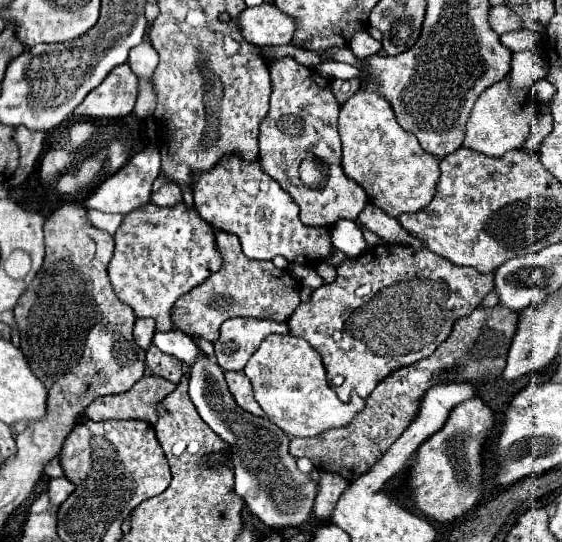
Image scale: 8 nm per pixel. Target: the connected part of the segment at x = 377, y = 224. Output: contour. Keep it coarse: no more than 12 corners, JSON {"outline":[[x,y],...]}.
{"outline":[[365,205],[359,223],[389,243],[423,247],[399,221],[375,205]]}

